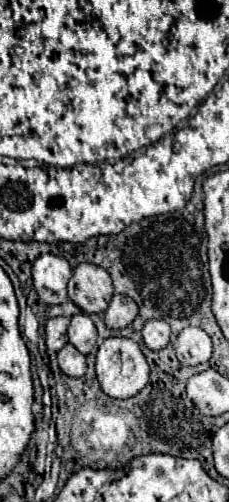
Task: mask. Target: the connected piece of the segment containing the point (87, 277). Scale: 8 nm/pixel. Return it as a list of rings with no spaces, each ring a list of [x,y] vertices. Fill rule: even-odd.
[[[78,264],[68,282],[68,298],[86,314],[106,312],[112,298],[112,278],[96,264]]]

